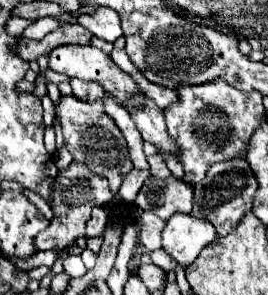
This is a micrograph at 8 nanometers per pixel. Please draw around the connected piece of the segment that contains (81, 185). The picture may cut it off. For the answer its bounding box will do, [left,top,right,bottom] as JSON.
[35,163,113,251]

